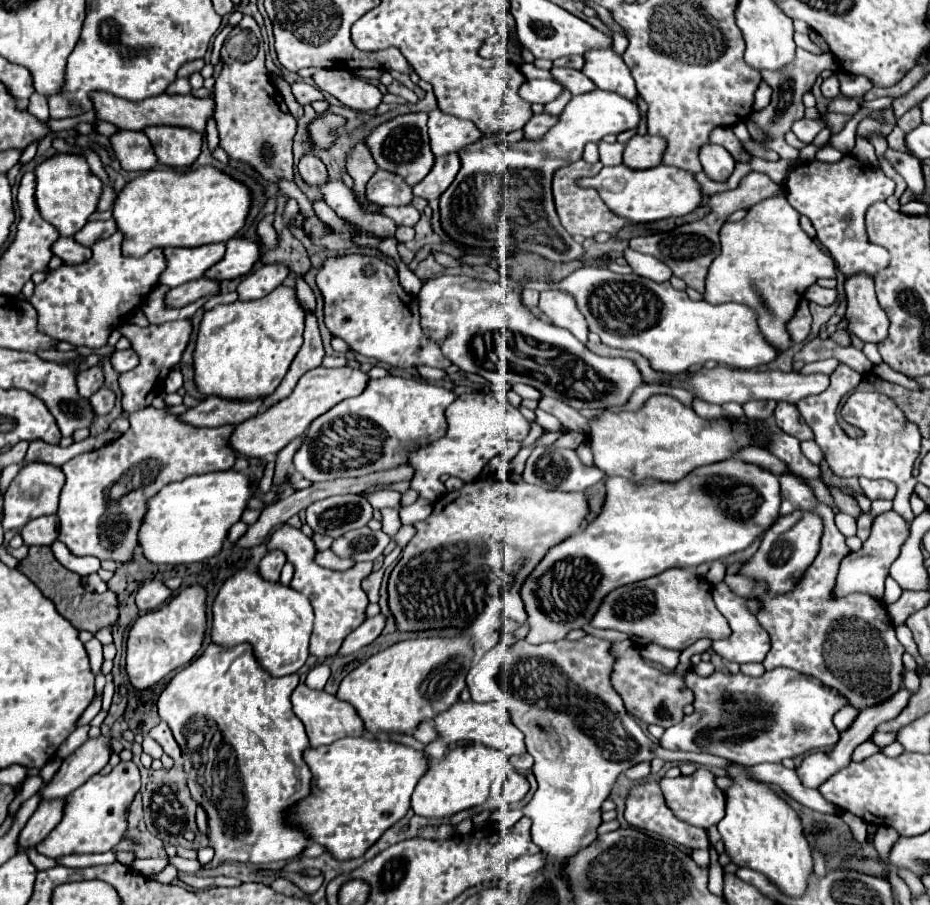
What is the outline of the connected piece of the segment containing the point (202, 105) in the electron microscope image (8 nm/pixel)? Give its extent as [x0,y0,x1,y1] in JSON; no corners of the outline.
[89,94,215,134]

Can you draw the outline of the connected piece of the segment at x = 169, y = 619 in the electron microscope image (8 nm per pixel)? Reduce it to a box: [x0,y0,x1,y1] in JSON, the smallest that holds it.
[127,586,207,690]

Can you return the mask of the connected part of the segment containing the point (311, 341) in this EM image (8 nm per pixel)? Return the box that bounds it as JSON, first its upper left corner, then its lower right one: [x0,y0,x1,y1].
[263,314,325,408]

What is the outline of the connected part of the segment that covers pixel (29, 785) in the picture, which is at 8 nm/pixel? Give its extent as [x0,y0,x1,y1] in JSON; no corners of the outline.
[8,775,43,815]

